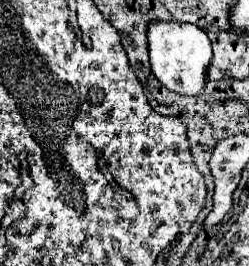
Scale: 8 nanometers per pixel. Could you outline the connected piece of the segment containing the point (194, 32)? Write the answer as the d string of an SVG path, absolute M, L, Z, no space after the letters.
M153 20L147 26L147 44L151 70L163 86L167 86L173 92L189 96L197 96L203 92L205 74L211 62L211 40L199 26L179 20Z

